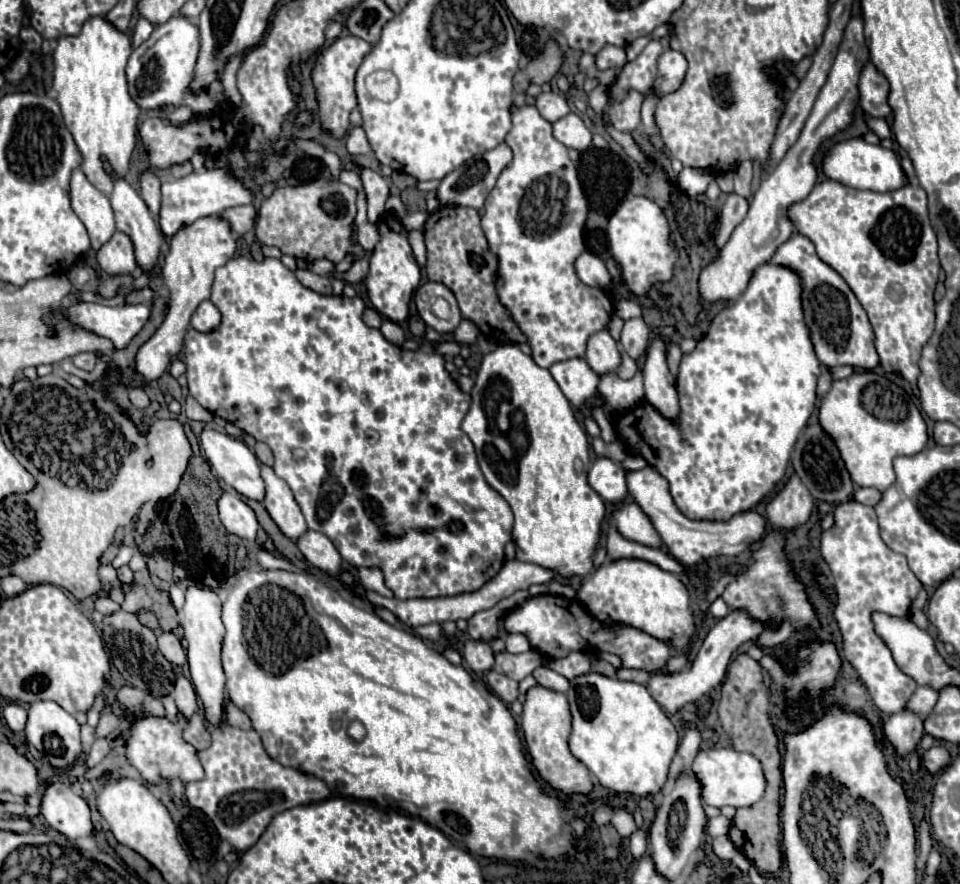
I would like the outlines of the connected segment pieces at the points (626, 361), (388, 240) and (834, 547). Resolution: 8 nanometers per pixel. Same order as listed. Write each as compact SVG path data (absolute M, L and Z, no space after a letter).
M621 352L621 364L615 372L619 378L631 378L637 372L637 362L627 352Z
M381 218L379 222L379 228L383 228L385 234L381 234L381 240L379 244L373 248L373 254L369 258L369 272L363 280L365 288L367 288L367 296L371 300L371 304L375 306L375 310L389 318L391 322L397 322L397 324L403 324L409 316L409 304L411 304L411 298L413 298L413 292L419 288L419 282L421 282L421 268L417 266L415 262L415 256L413 256L413 250L407 242L407 230L401 226L401 222L397 218Z
M857 500L843 502L835 508L833 528L821 534L821 554L831 568L835 592L839 598L835 606L835 620L843 640L841 656L857 670L873 704L881 712L901 712L917 688L917 682L897 666L891 650L881 640L881 636L877 636L873 612L909 618L911 604L923 588L921 580L911 572L907 558L893 552L881 540L875 510L871 506L859 504Z

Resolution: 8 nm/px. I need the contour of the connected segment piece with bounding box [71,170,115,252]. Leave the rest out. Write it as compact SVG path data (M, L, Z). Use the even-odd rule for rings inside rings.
M75 170L71 178L71 206L85 224L91 248L97 252L115 234L115 218L109 198L89 184L81 170Z

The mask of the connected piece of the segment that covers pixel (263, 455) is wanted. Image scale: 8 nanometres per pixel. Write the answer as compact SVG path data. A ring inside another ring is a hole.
M257 442L257 446L255 446L255 454L257 454L257 458L259 458L263 464L273 466L273 454L271 454L271 448L269 448L267 444Z

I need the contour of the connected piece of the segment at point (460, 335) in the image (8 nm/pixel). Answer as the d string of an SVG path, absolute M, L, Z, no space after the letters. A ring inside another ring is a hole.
M463 320L463 322L457 326L457 330L453 332L453 336L455 336L455 340L457 340L459 344L475 344L475 342L477 342L477 336L479 336L479 330L477 330L477 326L475 326L473 322Z

